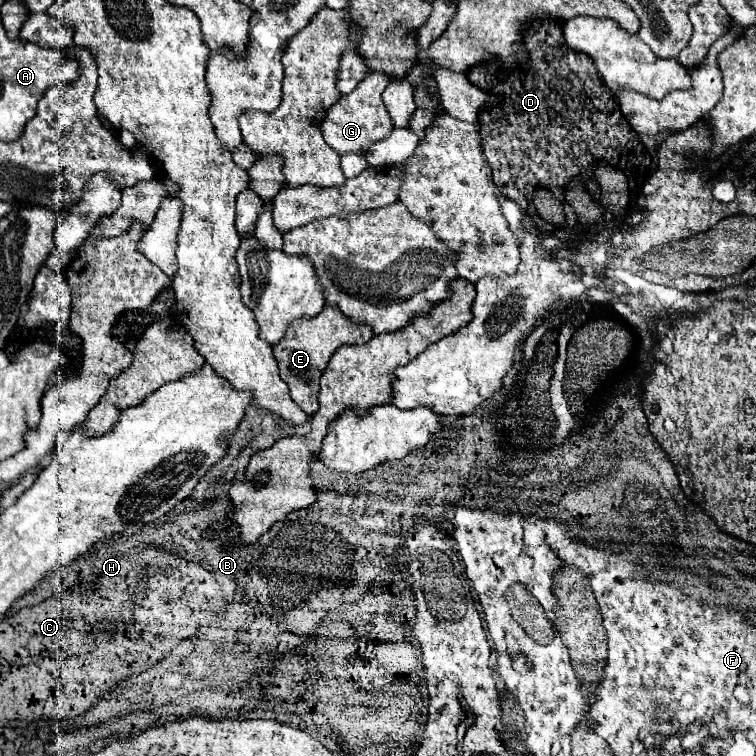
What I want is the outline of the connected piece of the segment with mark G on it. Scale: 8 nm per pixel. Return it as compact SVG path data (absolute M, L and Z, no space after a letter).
M368 72L366 78L362 80L362 84L348 96L342 96L328 112L326 118L322 122L322 136L328 142L328 146L332 150L336 150L340 156L342 154L366 154L370 144L386 138L392 130L394 124L390 120L390 116L386 114L384 102L382 102L382 92L386 88L386 84L390 84L390 78L382 76L380 72Z

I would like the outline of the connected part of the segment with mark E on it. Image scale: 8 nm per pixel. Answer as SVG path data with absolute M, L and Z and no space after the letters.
M326 306L318 316L312 320L296 320L288 326L284 338L272 346L274 358L280 368L282 380L288 384L292 400L306 412L314 414L318 406L318 390L320 390L320 376L332 358L332 354L344 344L366 344L372 338L372 330L366 324L356 324L346 318L338 308Z

